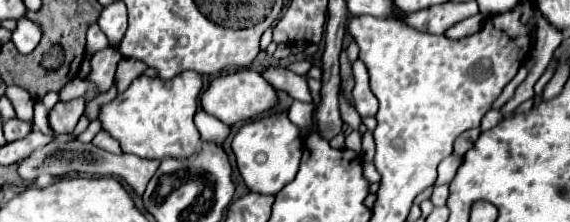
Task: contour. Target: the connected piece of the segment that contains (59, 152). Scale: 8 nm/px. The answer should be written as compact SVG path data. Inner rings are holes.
M72 141L72 143L48 143L46 147L36 149L28 159L24 159L18 167L18 173L22 179L26 181L34 181L40 173L50 173L50 175L80 175L80 177L118 177L124 179L134 191L136 195L142 195L146 189L146 183L152 179L152 175L156 173L160 161L152 161L152 159L142 159L136 155L112 155L104 149L94 147L92 143L80 143L80 141Z

